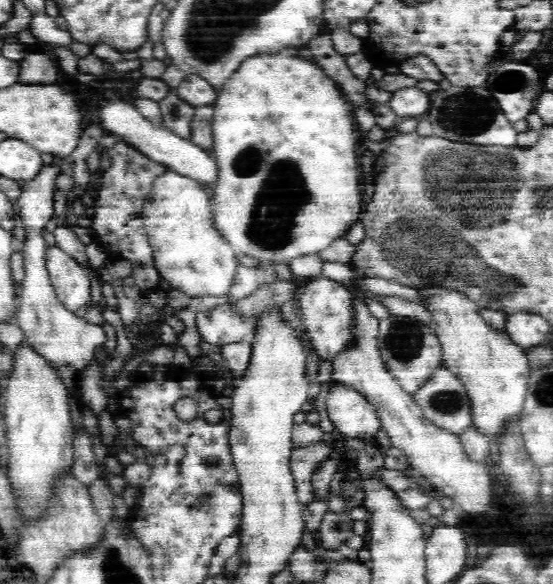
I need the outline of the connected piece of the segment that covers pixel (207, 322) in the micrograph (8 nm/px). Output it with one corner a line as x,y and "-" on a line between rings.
232,304
220,305
196,314
196,326
203,342
224,346
234,341
242,342
246,335
254,333
256,319
234,314

